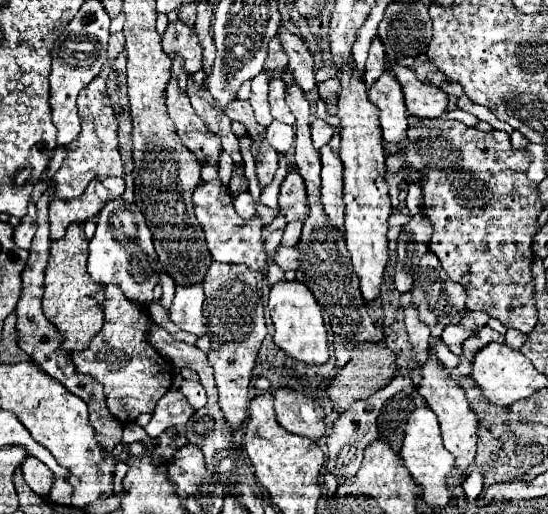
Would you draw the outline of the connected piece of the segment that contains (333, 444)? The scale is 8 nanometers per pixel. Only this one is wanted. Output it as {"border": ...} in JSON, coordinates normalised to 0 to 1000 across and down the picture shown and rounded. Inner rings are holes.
{"border":[[[724,730],[706,753],[692,757],[684,768],[677,768],[673,776],[662,776],[662,780],[651,780],[644,784],[637,796],[630,796],[615,819],[604,827],[604,842],[597,850],[597,870],[600,870],[600,916],[611,920],[619,932],[633,932],[633,928],[644,928],[659,905],[659,893],[662,893],[662,877],[670,866],[677,866],[684,854],[688,854],[688,811],[692,811],[692,800],[699,792],[699,784],[717,772],[721,765],[728,761],[746,761],[746,768],[754,768],[754,780],[759,792],[776,788],[776,776],[765,768],[765,761],[746,730]]]}

